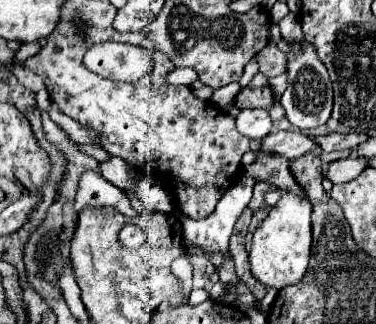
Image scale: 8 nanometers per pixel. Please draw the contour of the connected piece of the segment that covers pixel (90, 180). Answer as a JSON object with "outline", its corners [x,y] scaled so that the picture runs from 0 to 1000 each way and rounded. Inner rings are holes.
{"outline":[[[231,528],[215,546],[215,571],[210,571],[197,636],[199,664],[194,664],[191,691],[173,701],[168,719],[162,719],[173,753],[186,750],[205,694],[210,651],[226,645],[226,639],[301,639],[316,657],[338,664],[338,670],[359,670],[364,664],[364,651],[348,645],[332,590],[311,583],[306,571],[295,571],[290,559],[279,559],[274,546],[263,546],[247,528]]]}

